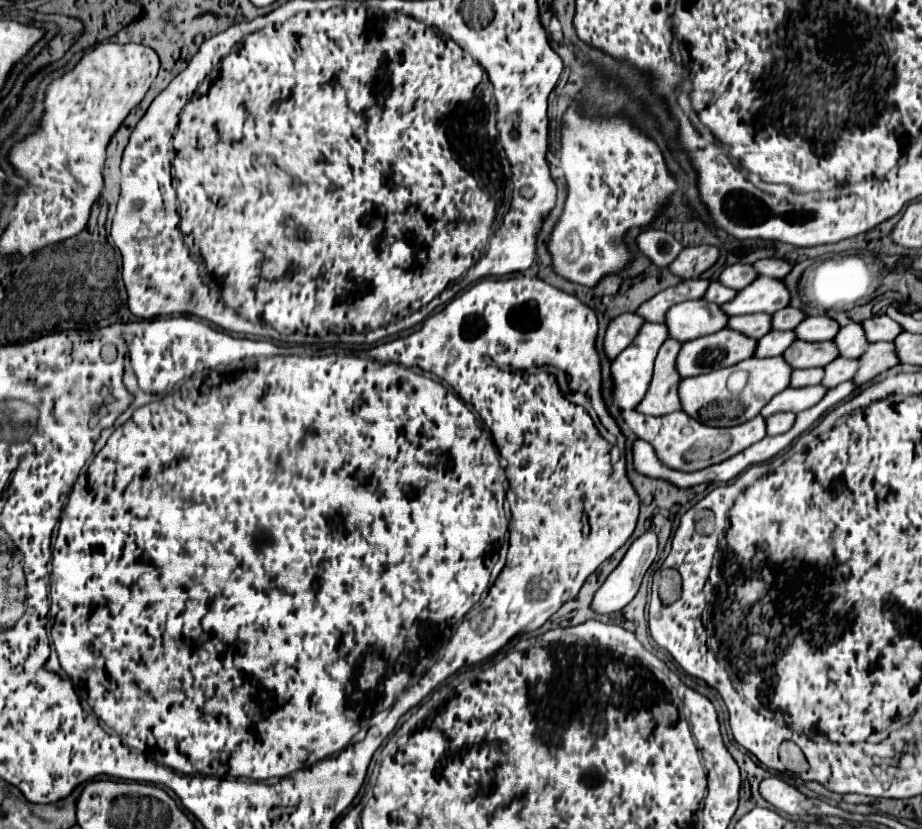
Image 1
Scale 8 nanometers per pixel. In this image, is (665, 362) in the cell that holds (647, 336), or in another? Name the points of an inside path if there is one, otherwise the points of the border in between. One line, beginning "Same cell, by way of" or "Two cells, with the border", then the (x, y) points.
Two cells, with the border (635, 408), (647, 393), (648, 385), (654, 372), (656, 353), (659, 353), (660, 345), (663, 345), (663, 342), (668, 339)

